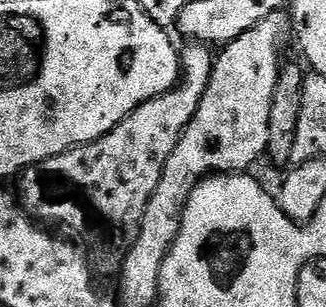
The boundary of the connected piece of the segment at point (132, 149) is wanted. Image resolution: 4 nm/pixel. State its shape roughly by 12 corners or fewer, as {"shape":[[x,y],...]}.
{"shape":[[215,53],[108,134],[17,177],[22,211],[114,274]]}

